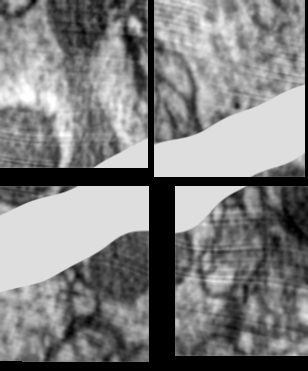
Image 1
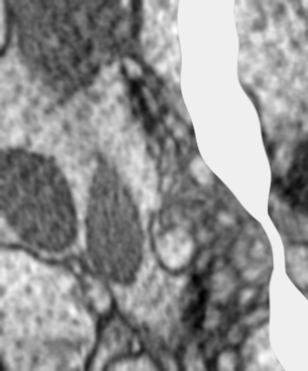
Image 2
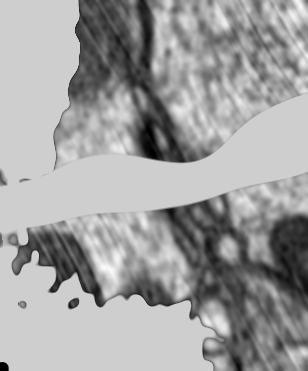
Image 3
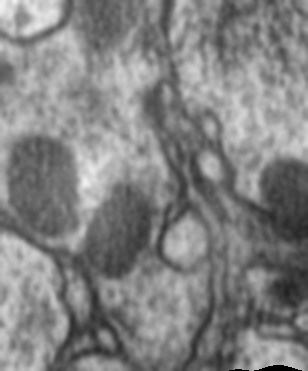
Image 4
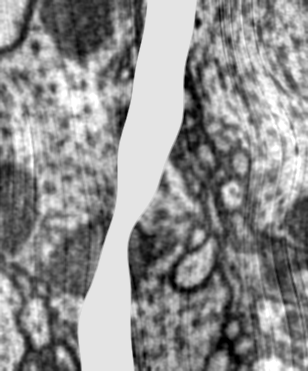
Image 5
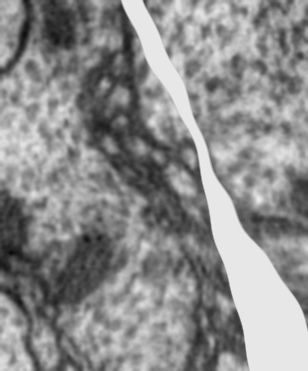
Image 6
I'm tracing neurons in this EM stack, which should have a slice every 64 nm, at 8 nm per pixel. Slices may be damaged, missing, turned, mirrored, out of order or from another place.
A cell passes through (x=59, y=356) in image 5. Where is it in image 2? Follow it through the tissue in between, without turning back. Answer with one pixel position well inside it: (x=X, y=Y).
(x=136, y=343)

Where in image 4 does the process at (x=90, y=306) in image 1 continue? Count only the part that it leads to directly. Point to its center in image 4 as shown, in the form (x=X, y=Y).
(x=78, y=297)

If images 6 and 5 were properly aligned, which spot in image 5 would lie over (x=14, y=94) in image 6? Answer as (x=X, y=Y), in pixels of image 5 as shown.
(x=24, y=73)

